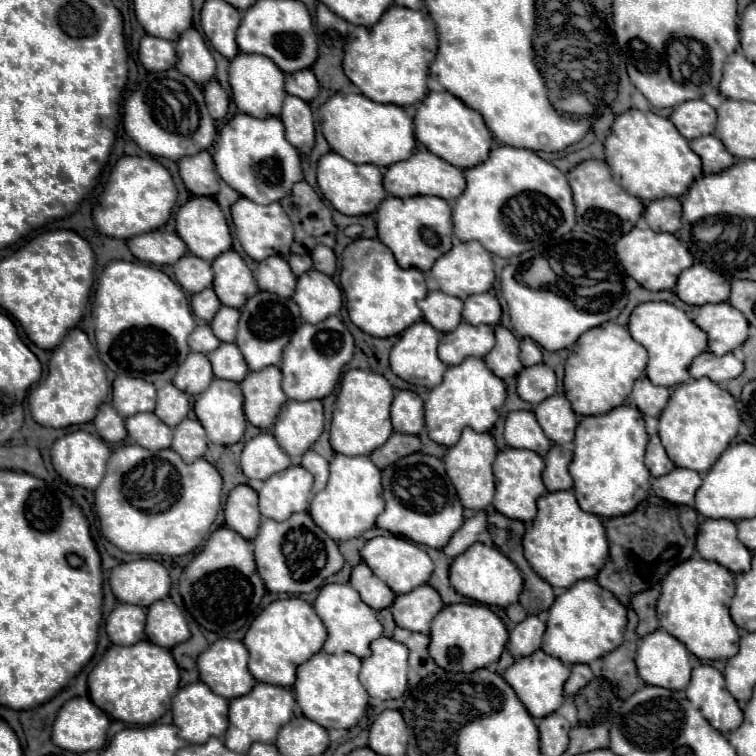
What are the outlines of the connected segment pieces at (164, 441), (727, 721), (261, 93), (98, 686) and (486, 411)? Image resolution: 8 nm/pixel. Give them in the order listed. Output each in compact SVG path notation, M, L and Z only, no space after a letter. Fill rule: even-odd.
M136 413L126 419L128 443L136 443L140 447L148 447L150 451L160 451L170 447L172 429L162 423L154 413Z
M700 665L692 671L686 697L722 735L740 727L742 709L728 693L722 673L712 665Z
M238 53L230 61L230 87L232 87L232 99L240 113L260 117L260 119L280 115L280 107L286 97L284 73L268 57Z
M138 641L130 647L112 645L104 653L102 661L88 675L88 693L92 703L96 703L108 717L132 725L150 725L170 709L178 681L180 673L172 653L154 643Z
M468 357L460 365L448 367L444 373L444 381L430 391L426 409L426 427L432 441L444 447L452 447L458 443L464 427L472 427L474 431L486 433L494 427L500 417L500 409L506 399L506 387L502 379L496 379L492 371L478 357Z

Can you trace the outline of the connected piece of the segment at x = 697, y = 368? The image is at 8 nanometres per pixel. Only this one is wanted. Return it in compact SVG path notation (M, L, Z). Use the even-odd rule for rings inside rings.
M710 351L700 353L700 355L692 361L692 365L690 365L690 369L688 369L690 377L694 377L694 379L708 377L708 379L712 379L714 383L734 379L734 377L738 377L742 371L744 371L744 363L742 363L740 359L736 359L734 353L716 357L716 355L712 355Z

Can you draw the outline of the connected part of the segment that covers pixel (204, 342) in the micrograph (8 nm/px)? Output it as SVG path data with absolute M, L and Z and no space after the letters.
M200 325L200 327L196 327L196 329L192 331L192 335L188 337L188 345L190 345L192 351L208 355L208 353L212 353L212 351L220 345L220 341L218 341L216 335L212 333L210 325Z

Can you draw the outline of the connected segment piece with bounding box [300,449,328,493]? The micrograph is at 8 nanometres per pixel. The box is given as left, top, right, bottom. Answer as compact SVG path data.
M308 449L300 457L300 465L314 475L314 489L312 491L314 493L322 491L326 487L326 483L328 483L328 461L322 455L318 455L312 449Z

